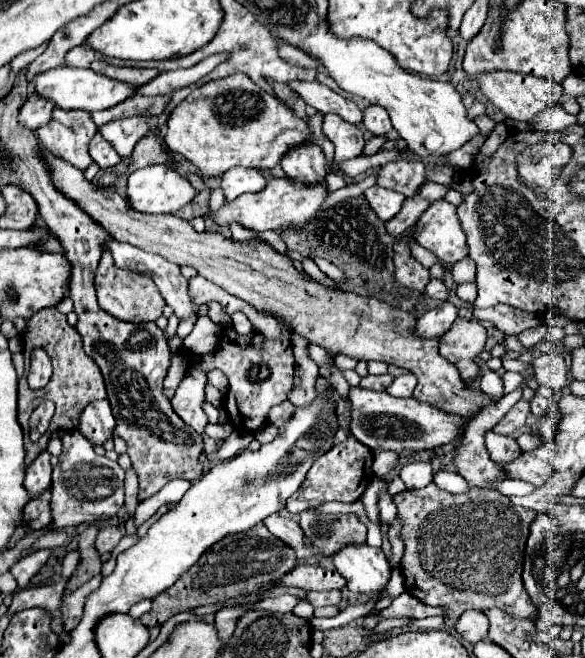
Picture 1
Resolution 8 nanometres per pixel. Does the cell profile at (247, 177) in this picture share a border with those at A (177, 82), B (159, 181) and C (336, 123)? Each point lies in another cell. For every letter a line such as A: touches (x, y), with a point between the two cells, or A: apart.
A: apart
B: apart
C: apart

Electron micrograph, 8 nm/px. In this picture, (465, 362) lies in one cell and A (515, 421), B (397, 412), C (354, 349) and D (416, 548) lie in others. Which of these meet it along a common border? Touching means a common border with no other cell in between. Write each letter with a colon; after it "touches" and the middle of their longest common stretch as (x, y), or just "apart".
A: apart
B: apart
C: touches (450, 363)
D: apart

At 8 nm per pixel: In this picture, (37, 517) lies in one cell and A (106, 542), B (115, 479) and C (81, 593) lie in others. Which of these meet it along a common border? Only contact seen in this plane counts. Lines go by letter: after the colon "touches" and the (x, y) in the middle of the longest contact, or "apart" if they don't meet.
A: apart
B: touches (51, 504)
C: apart

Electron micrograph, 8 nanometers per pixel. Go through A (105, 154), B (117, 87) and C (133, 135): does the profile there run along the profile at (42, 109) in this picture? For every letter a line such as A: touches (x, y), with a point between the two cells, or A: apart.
A: apart
B: touches (43, 98)
C: apart

